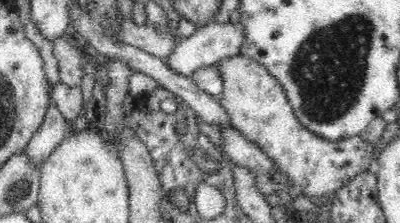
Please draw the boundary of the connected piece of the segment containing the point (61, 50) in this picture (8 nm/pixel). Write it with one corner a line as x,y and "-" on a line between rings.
62,35
55,38
52,53
58,59
60,81
70,87
80,87
83,80
83,55
70,45

